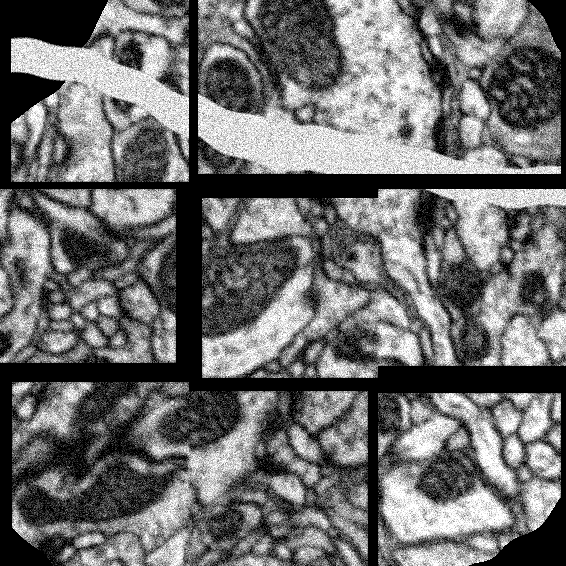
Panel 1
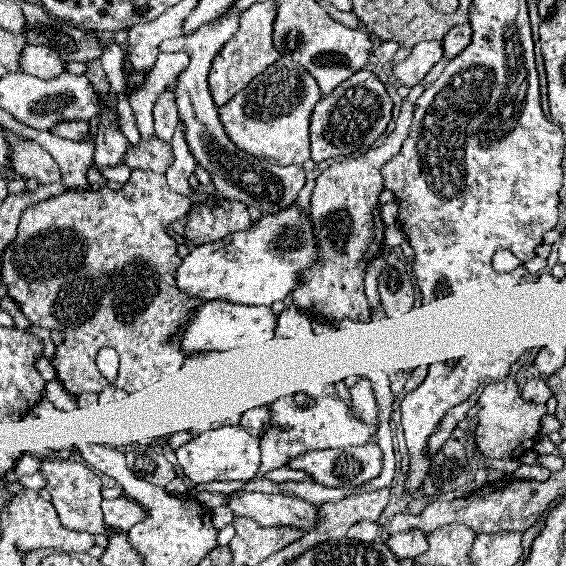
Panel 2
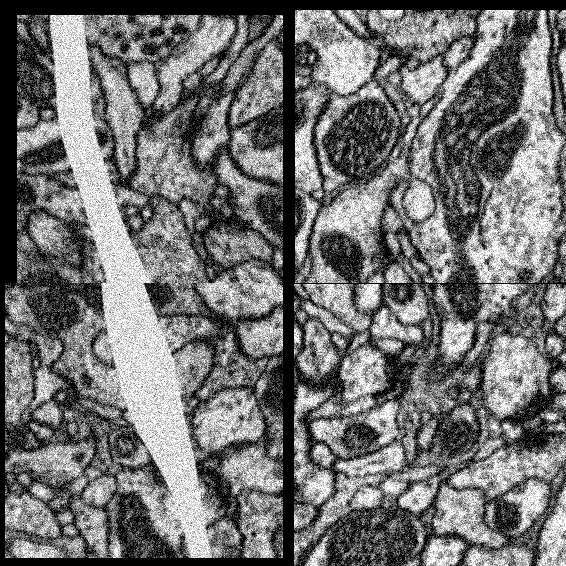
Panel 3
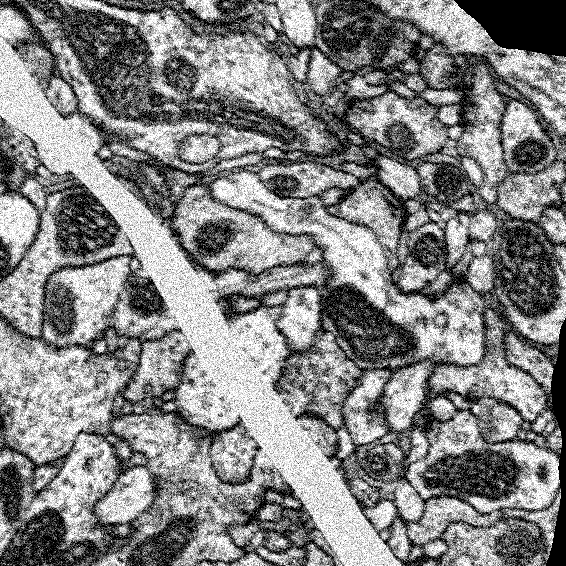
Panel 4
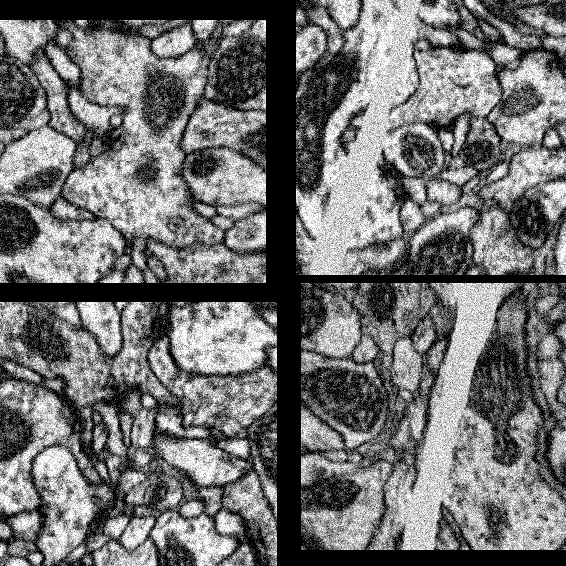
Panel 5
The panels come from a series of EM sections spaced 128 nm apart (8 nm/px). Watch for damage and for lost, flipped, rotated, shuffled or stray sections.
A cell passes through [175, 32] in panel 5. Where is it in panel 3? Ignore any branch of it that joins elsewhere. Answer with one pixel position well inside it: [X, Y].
[216, 34]

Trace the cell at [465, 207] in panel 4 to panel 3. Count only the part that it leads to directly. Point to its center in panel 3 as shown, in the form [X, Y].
[428, 431]

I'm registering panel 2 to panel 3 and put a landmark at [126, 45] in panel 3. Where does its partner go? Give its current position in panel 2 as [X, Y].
[105, 2]

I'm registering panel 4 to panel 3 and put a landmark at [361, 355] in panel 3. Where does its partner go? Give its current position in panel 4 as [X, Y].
[351, 225]

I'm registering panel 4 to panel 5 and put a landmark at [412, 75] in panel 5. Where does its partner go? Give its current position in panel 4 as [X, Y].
[360, 224]

